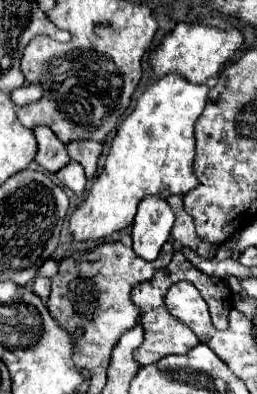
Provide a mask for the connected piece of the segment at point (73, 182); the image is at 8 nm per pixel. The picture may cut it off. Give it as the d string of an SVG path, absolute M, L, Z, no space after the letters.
M69 162L65 168L61 168L57 172L57 178L63 186L67 186L69 190L73 190L77 196L81 196L85 192L85 184L87 184L87 178L85 178L85 172L83 168L77 164L77 162Z

